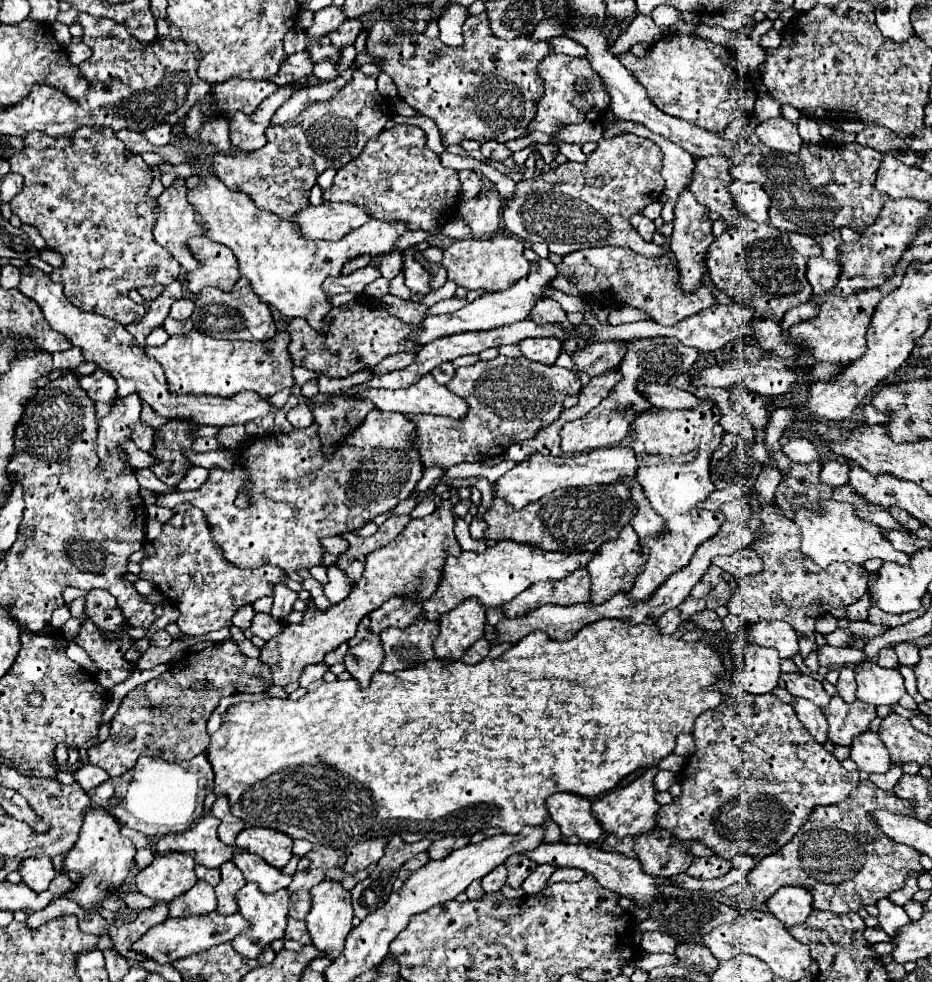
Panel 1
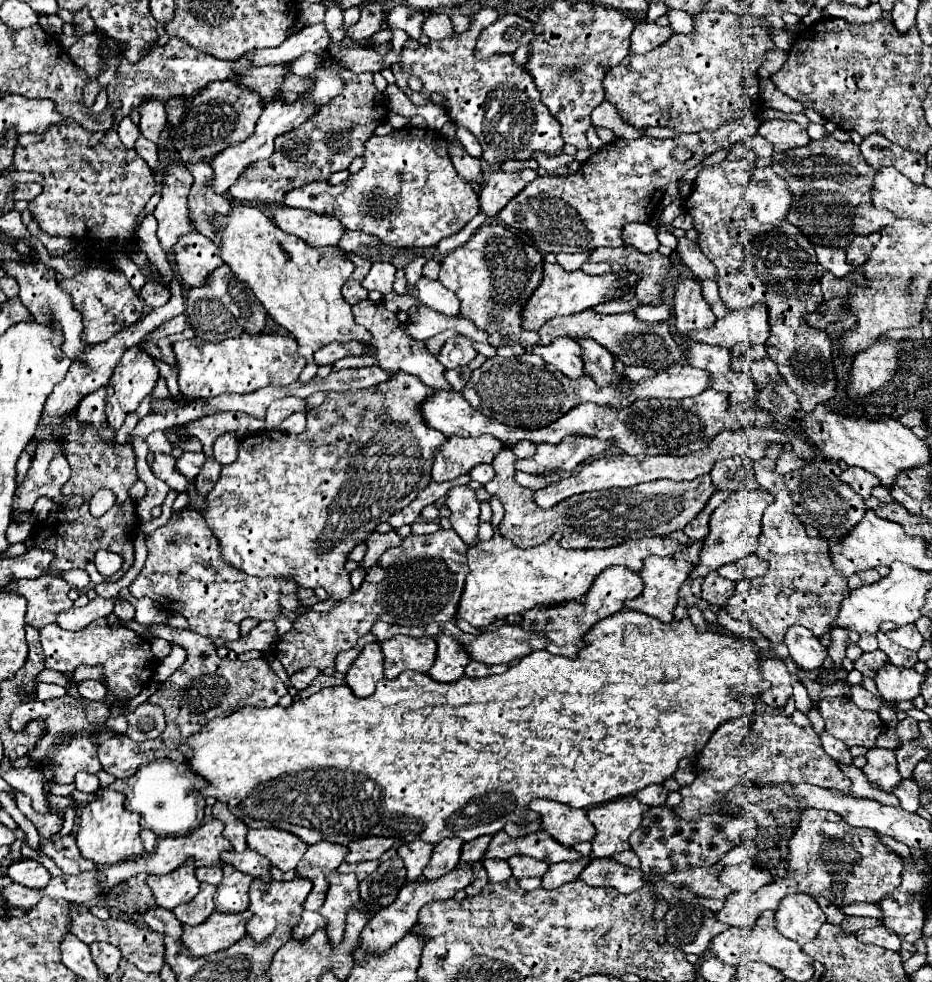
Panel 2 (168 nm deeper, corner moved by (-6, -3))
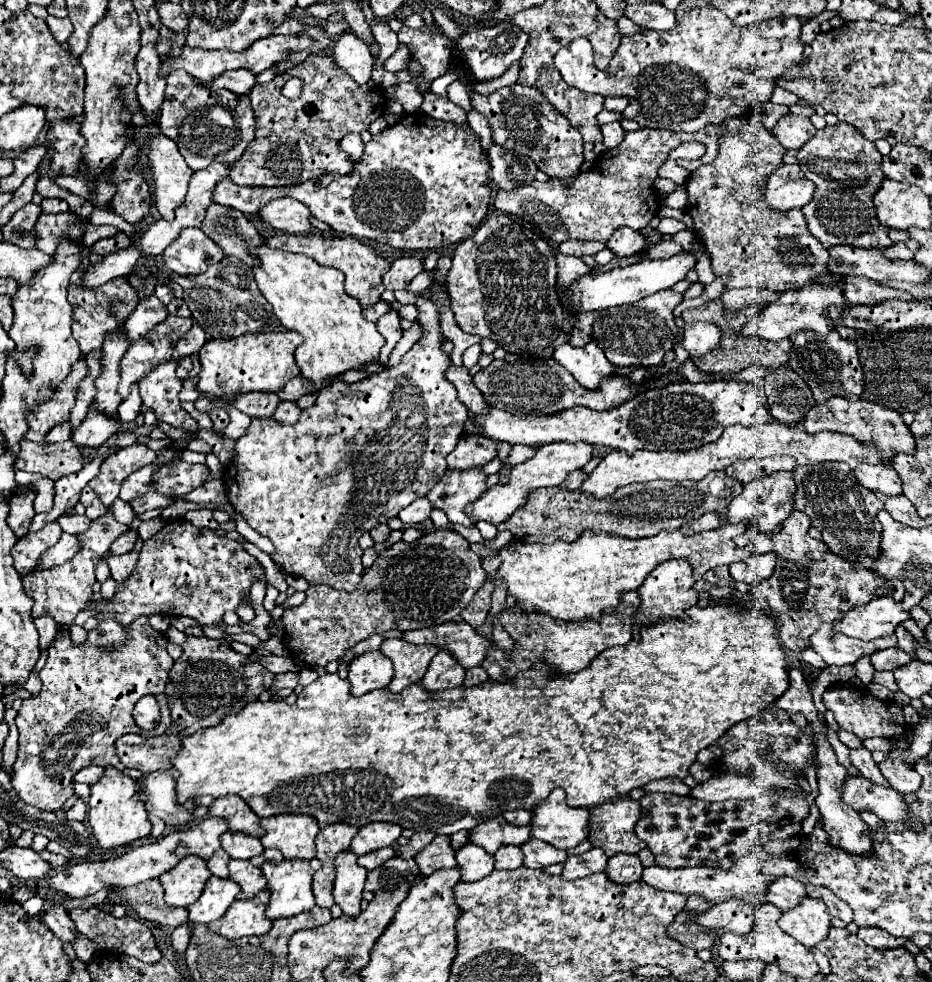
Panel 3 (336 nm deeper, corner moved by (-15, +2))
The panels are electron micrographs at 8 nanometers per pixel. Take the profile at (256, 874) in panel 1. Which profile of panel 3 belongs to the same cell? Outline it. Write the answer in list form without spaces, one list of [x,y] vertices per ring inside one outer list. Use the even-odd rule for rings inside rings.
[[[226,832],[222,836],[222,848],[230,854],[230,858],[238,858],[238,860],[250,860],[252,856],[264,852],[264,846],[260,844],[258,838],[240,836],[236,832]]]

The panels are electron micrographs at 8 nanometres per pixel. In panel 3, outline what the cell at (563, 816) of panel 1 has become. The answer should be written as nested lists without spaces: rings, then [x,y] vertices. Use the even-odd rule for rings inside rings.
[[[554,788],[550,796],[532,810],[532,836],[560,850],[578,846],[590,832],[590,810],[568,806],[564,796],[562,788]]]

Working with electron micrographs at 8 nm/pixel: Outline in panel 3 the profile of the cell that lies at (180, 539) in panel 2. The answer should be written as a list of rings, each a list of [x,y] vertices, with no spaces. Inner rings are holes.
[[[180,518],[164,522],[162,530],[144,542],[136,570],[116,588],[112,604],[100,608],[100,604],[88,602],[88,608],[98,610],[98,620],[114,618],[120,624],[130,624],[142,614],[190,616],[202,624],[206,638],[228,644],[226,638],[230,634],[226,632],[222,618],[228,610],[238,610],[242,604],[252,606],[250,588],[256,580],[266,582],[266,574],[260,562],[250,556],[240,542]]]

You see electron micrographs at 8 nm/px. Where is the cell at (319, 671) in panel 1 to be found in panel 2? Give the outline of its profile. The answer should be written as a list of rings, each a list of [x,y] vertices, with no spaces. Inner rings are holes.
[[[303,669],[303,671],[295,673],[295,675],[291,675],[291,677],[289,677],[289,683],[291,683],[291,687],[295,687],[295,689],[305,689],[317,675],[319,675],[317,669]]]

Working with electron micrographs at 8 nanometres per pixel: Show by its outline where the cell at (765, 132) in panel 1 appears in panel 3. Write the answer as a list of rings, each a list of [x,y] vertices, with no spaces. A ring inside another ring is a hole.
[[[786,114],[778,120],[772,134],[784,148],[802,148],[816,134],[816,128],[806,116]]]

